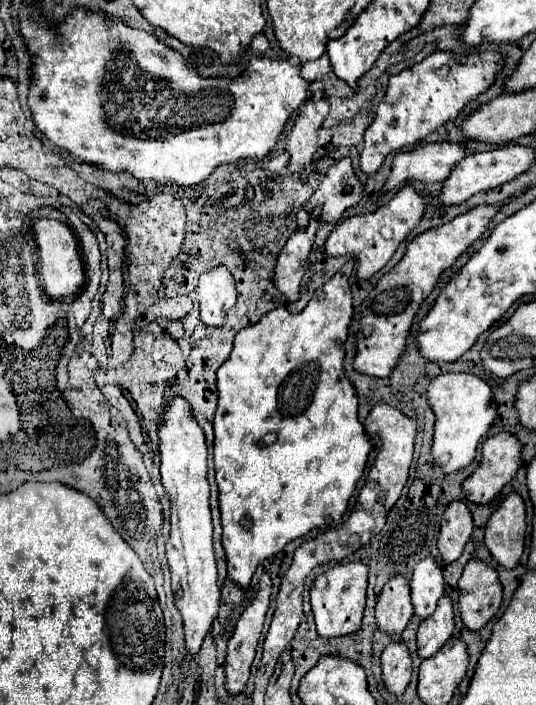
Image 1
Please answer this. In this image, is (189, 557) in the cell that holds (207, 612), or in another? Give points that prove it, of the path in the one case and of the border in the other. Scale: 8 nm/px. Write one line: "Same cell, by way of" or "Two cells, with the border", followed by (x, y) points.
Same cell, by way of (210, 609), (197, 582)

